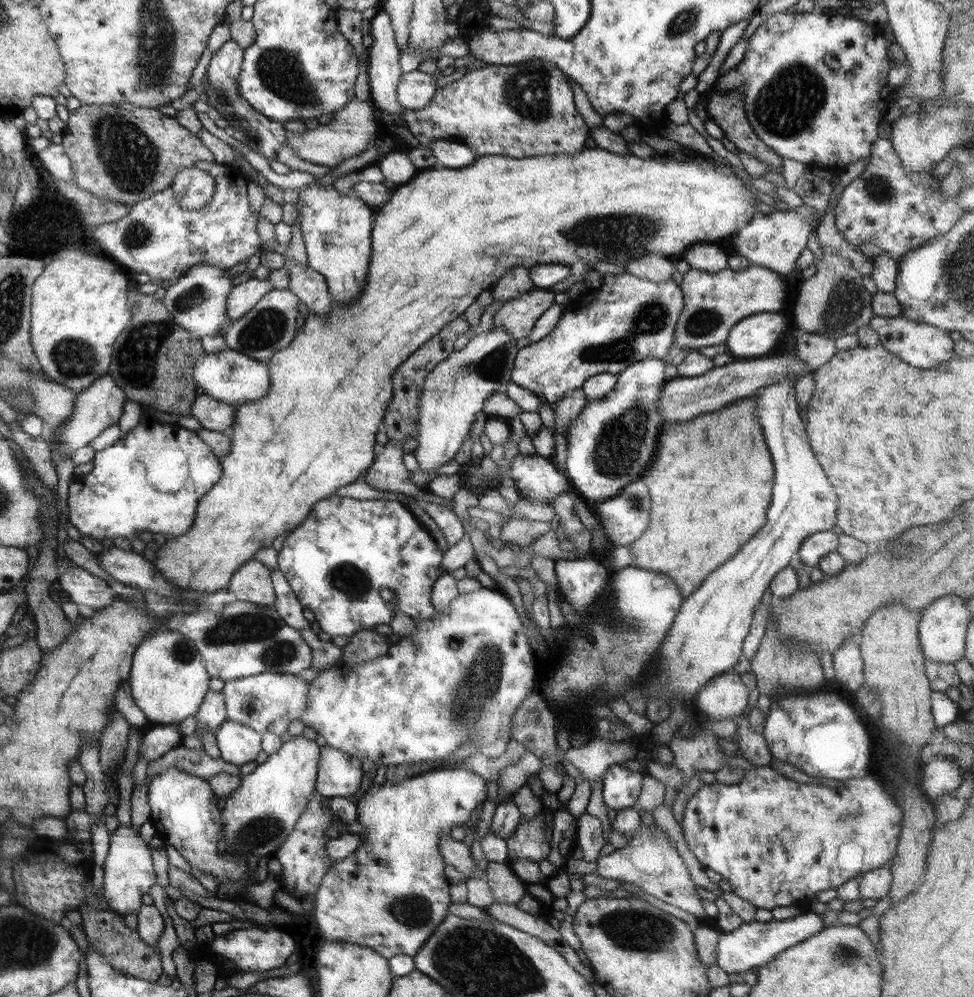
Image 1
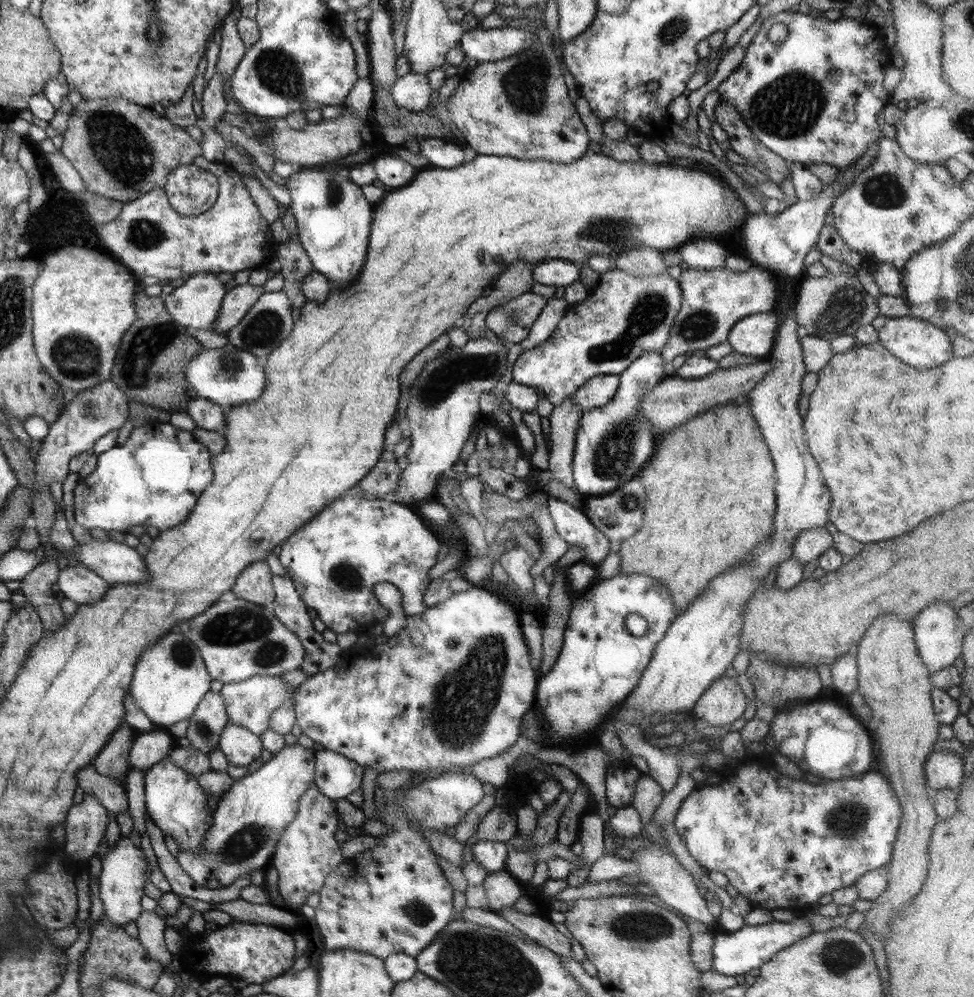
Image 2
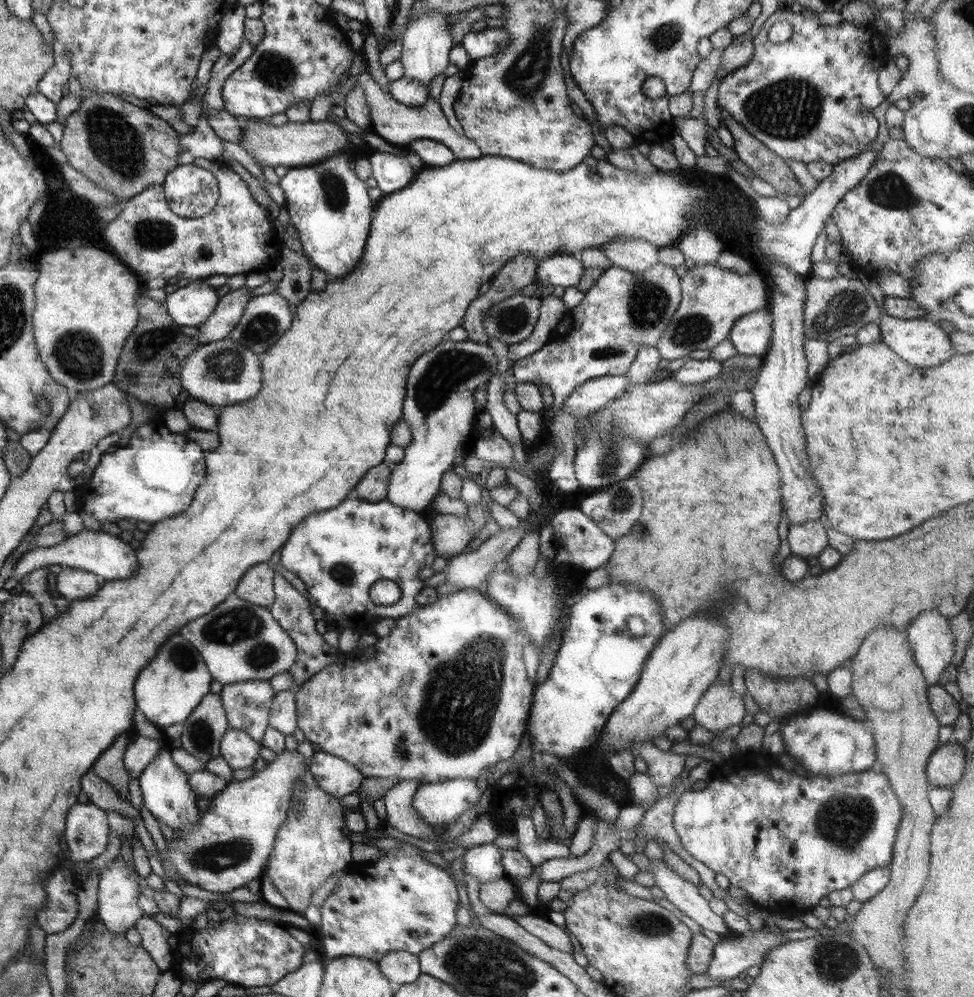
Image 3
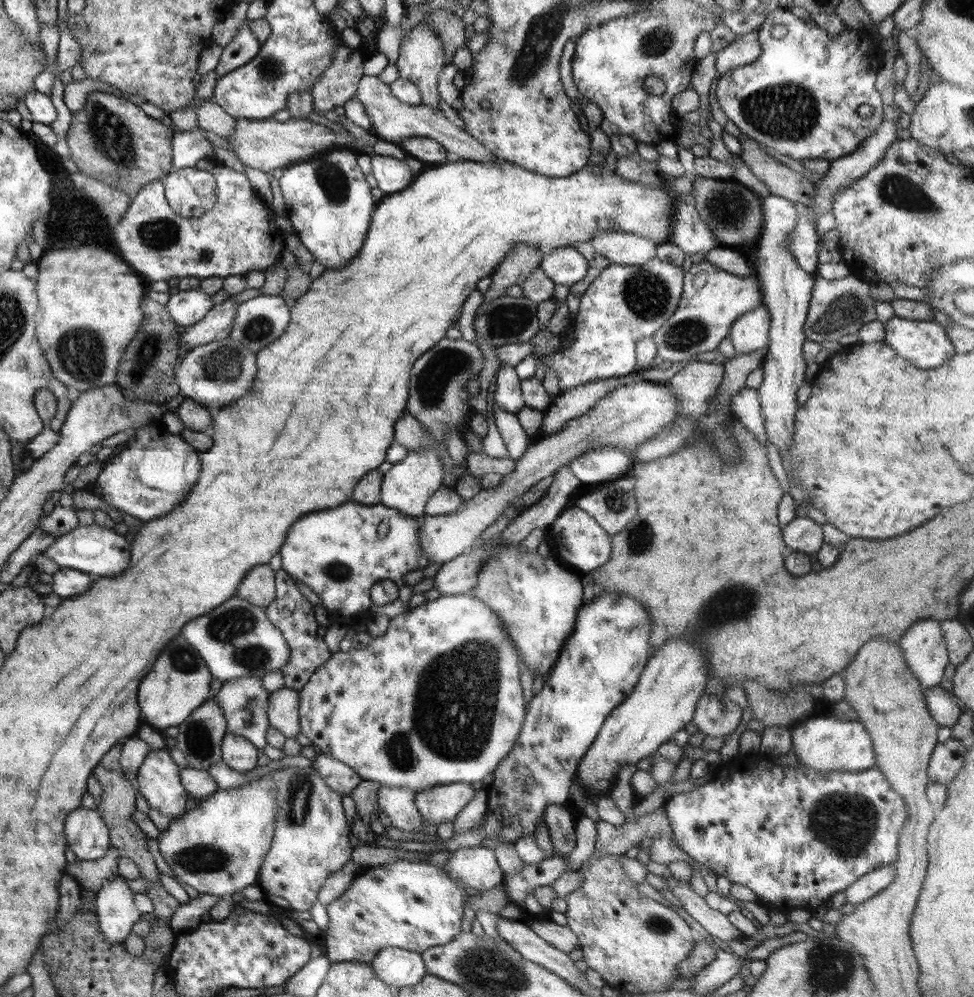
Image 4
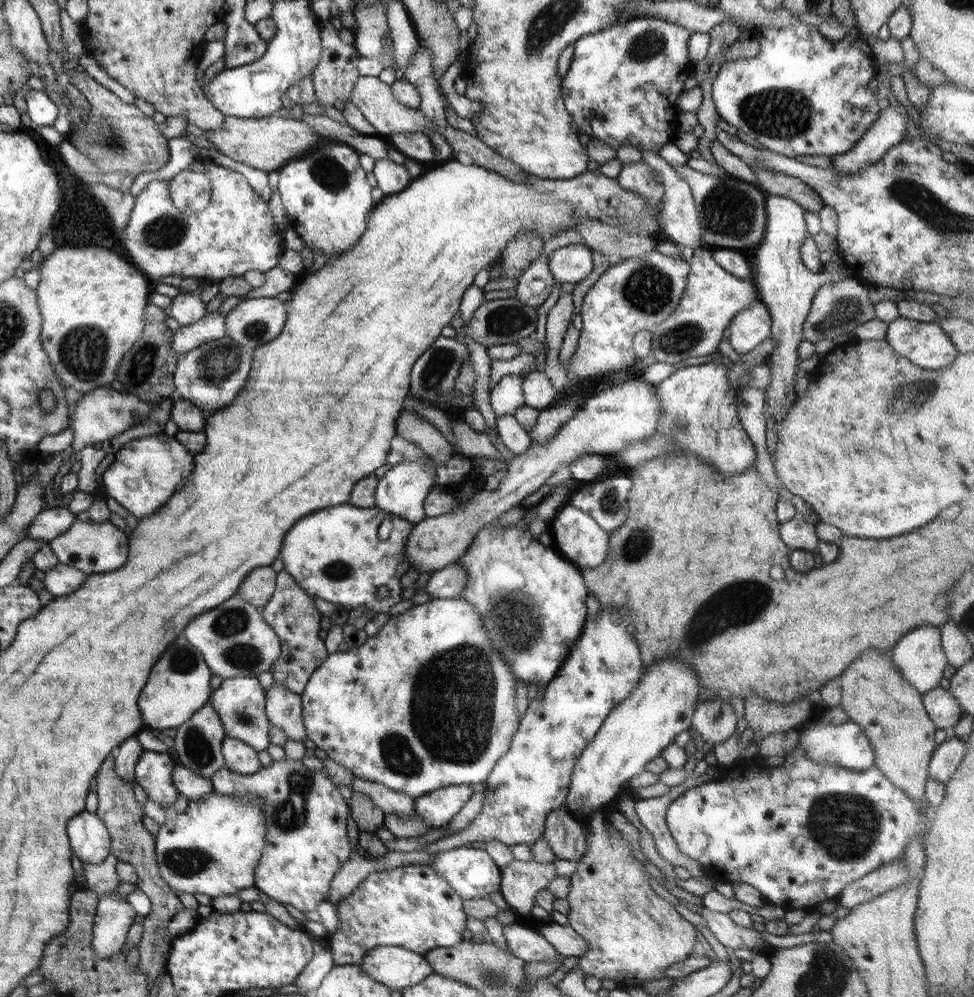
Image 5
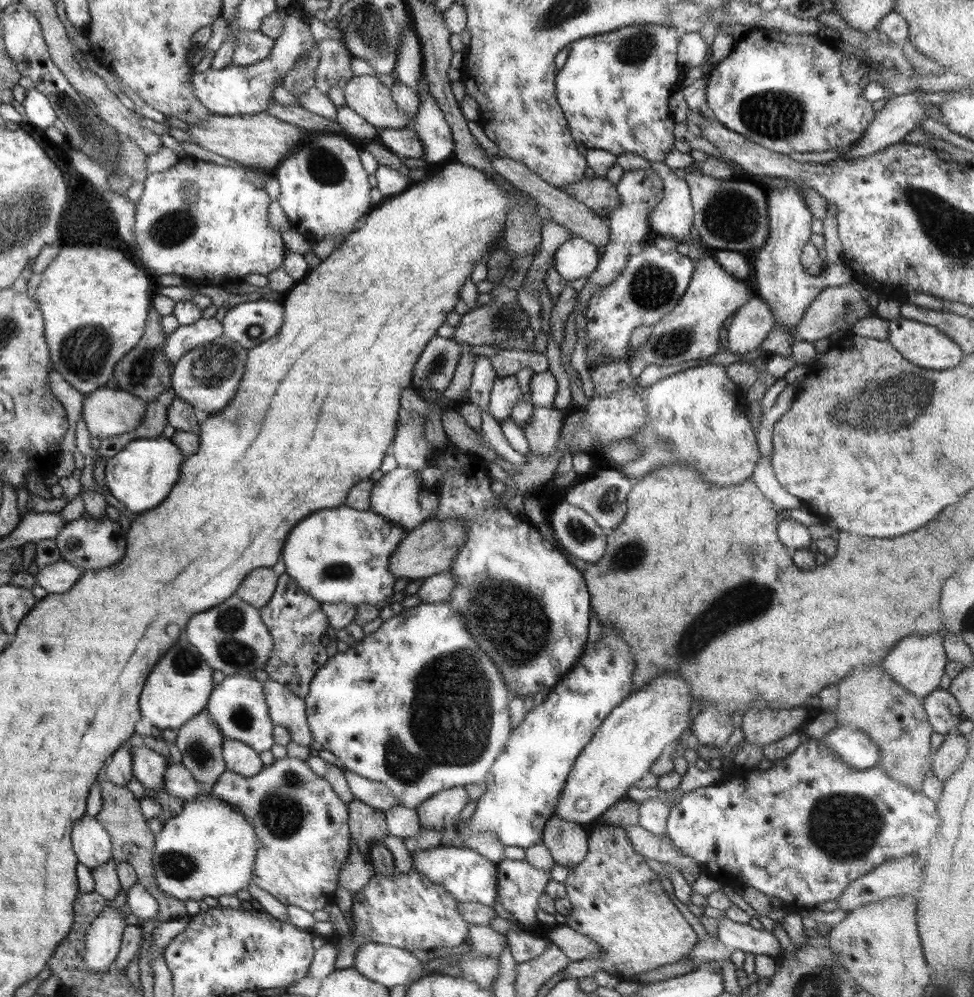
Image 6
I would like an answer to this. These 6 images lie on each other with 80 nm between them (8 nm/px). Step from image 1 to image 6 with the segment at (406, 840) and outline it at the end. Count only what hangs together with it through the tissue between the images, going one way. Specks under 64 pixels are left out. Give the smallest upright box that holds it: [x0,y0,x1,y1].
[334,787,471,969]

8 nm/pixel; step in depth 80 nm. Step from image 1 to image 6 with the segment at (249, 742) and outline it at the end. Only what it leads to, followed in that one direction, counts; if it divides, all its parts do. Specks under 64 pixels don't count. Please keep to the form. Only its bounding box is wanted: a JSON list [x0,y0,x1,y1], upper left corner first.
[222,739,264,777]

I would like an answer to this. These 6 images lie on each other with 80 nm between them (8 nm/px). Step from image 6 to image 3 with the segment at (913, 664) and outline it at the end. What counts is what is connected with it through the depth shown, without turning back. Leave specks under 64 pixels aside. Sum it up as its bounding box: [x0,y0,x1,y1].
[906,609,957,685]

